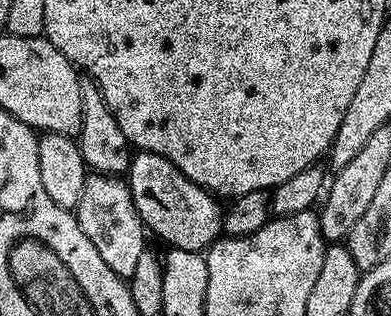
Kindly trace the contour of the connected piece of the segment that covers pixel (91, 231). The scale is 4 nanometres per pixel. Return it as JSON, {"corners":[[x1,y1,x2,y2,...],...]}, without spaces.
{"corners":[[88,175,85,188,81,190,81,202,73,209,85,238,93,242,97,254,113,274,129,278,137,267,137,261,145,250,143,219,137,214,137,206,131,197,126,179,117,176]]}

